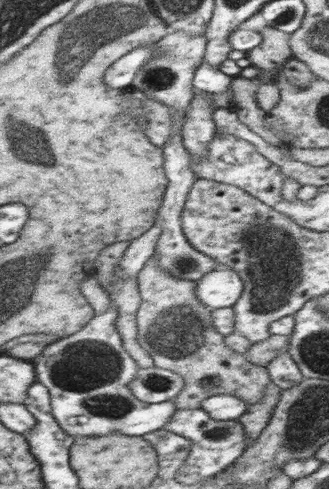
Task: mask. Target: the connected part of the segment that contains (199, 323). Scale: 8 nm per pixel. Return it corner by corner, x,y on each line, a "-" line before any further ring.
154,256
140,273
140,287
143,297
143,305
138,316
139,331
141,332
141,343
149,349
155,359
156,365
167,370
172,370
186,380
186,389
173,401
177,403
179,410
200,409
203,401
213,395
235,395
249,403
249,409
259,403
263,398
268,386
273,383
266,366
254,365
244,355
234,351
227,344
227,336
217,331
213,323
215,309
207,307
197,297
197,281
181,279
173,276
165,270
159,262
159,256

